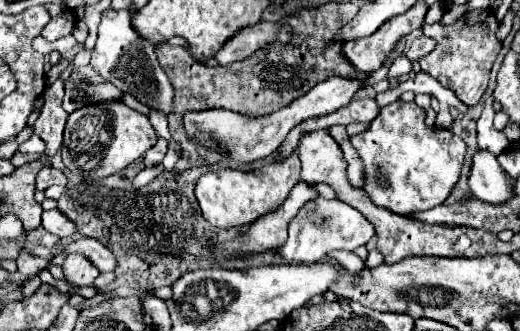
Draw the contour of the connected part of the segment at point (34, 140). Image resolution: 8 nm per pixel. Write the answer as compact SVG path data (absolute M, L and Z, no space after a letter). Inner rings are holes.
M33 134L27 142L19 144L19 152L25 152L25 154L39 154L43 150L45 150L45 144L37 134Z

